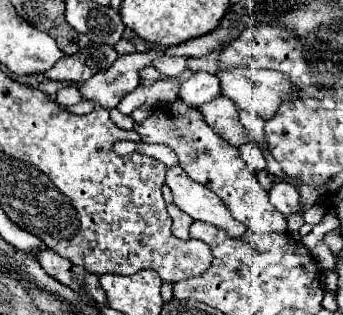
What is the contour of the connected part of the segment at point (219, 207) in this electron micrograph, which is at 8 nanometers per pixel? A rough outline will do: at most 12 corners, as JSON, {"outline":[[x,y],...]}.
{"outline":[[178,165],[166,185],[174,203],[192,219],[244,235],[224,201],[192,181]]}

